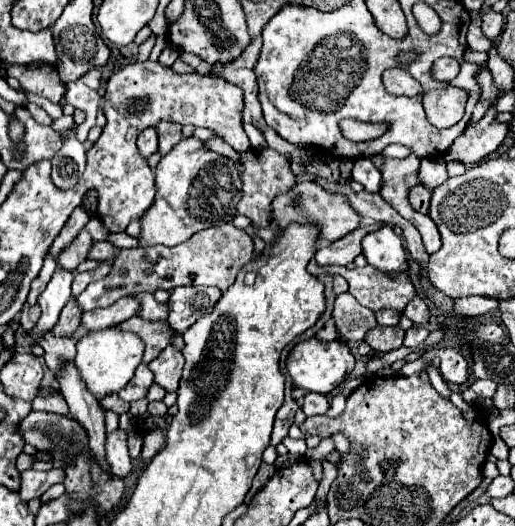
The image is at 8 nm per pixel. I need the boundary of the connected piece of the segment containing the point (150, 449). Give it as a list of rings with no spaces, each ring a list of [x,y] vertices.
[[[155,429],[155,431],[145,431],[143,439],[145,439],[145,443],[143,443],[141,457],[143,457],[143,459],[153,459],[155,453],[159,453],[161,447],[163,447],[163,443],[165,443],[165,433],[159,431],[159,429]]]

